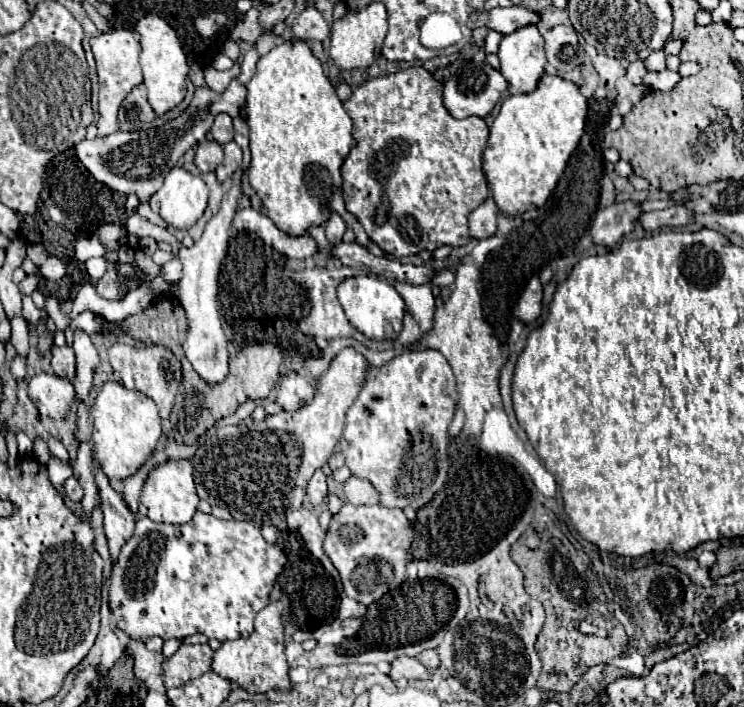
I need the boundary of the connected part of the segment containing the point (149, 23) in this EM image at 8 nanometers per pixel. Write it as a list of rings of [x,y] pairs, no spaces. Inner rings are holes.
[[[155,14],[141,18],[135,30],[141,36],[141,68],[143,68],[145,86],[149,92],[149,104],[157,116],[165,116],[169,110],[173,110],[177,104],[183,102],[185,92],[187,92],[185,78],[189,72],[189,66],[187,66],[185,52],[179,44],[175,30],[163,18]]]

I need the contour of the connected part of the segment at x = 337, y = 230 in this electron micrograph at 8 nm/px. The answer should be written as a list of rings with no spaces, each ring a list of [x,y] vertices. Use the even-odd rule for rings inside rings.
[[[331,214],[331,218],[325,224],[325,234],[327,234],[327,240],[331,242],[331,246],[335,246],[335,244],[341,242],[345,230],[347,230],[347,226],[345,226],[343,218],[337,216],[337,214]]]

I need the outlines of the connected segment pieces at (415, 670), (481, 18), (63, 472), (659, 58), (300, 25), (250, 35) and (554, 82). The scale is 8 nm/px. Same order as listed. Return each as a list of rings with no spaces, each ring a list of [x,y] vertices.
[[[403,656],[403,658],[393,660],[389,676],[393,680],[401,680],[401,678],[405,678],[405,680],[427,680],[431,674],[417,658]]]
[[[509,6],[509,8],[493,8],[491,12],[471,12],[469,28],[489,26],[491,30],[497,30],[501,34],[511,34],[523,26],[537,22],[539,22],[537,12],[527,10],[523,6]]]
[[[55,458],[49,460],[47,470],[49,470],[49,480],[51,480],[51,484],[53,484],[57,490],[61,490],[61,484],[73,474],[73,470],[71,470],[69,464],[63,464],[63,462],[55,460]]]
[[[661,50],[651,52],[649,58],[645,60],[645,68],[647,70],[663,70],[665,68],[665,54]]]
[[[307,2],[305,10],[293,20],[291,32],[293,32],[291,42],[309,42],[309,40],[323,42],[331,30],[323,20],[321,12],[311,2]]]
[[[251,8],[229,32],[231,40],[235,42],[255,42],[259,36],[263,34],[261,26],[259,26],[259,16],[257,16],[257,10]]]
[[[545,74],[531,94],[509,96],[489,134],[483,152],[483,174],[503,216],[517,216],[543,206],[565,172],[571,152],[584,133],[588,102],[573,82]]]

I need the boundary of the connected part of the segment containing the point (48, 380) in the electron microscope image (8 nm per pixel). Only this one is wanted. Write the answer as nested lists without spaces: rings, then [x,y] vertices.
[[[41,372],[29,380],[29,396],[33,404],[39,408],[41,416],[61,420],[71,410],[71,404],[75,400],[75,390],[69,380]]]

